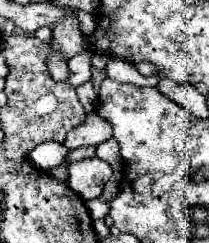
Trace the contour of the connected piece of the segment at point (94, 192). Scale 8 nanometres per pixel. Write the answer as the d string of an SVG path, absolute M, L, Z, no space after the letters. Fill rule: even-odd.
M100 158L72 162L68 166L68 186L86 202L100 198L104 184L110 180L112 168Z

